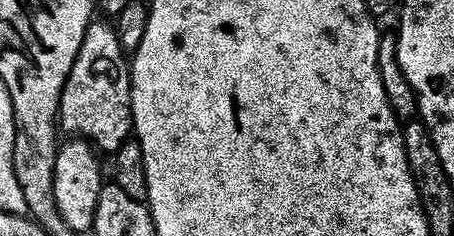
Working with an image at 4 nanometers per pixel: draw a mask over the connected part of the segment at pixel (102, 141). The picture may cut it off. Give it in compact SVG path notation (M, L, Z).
M92 20L81 39L77 59L63 84L57 125L67 135L90 141L103 155L113 155L132 136L131 70L128 54L123 52L114 24Z

